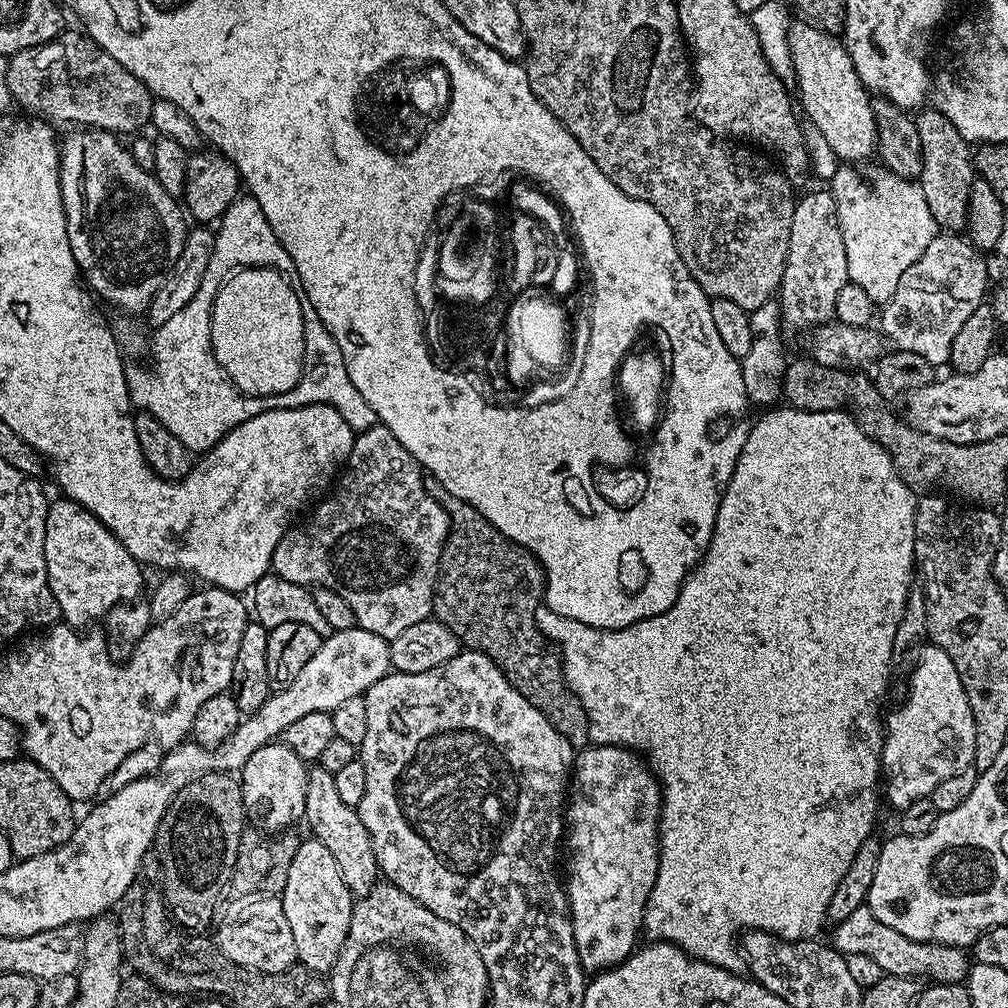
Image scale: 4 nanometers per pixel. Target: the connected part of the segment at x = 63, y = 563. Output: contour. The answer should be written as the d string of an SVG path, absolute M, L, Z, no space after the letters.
M53 499L49 503L46 518L44 553L46 554L48 585L60 607L63 623L71 624L73 628L80 630L83 629L83 624L88 624L91 620L106 615L112 607L115 609L121 602L136 598L131 598L131 596L136 596L140 592L136 579L140 576L142 565L140 561L133 558L130 550L126 550L124 543L93 512L88 512L81 504L75 504L70 499L59 499Z

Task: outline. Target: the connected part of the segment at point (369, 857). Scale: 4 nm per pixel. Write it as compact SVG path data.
M319 766L308 768L303 819L308 820L309 826L312 827L311 835L320 840L322 846L330 850L330 854L334 854L334 862L338 862L338 870L342 870L342 878L348 889L357 897L366 896L378 880L374 846L366 826L362 826L359 811L346 806L346 802L342 802L342 797L338 795L335 777L336 774Z

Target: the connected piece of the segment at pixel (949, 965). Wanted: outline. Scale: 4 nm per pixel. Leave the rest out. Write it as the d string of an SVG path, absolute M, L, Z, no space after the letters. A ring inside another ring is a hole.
M867 906L856 911L842 923L835 925L836 951L843 952L845 957L865 956L878 962L881 973L889 976L918 976L932 982L942 984L959 984L967 977L970 967L970 956L964 948L953 948L951 944L923 944L917 940L898 934L898 930L890 930L890 926L882 926L878 918Z

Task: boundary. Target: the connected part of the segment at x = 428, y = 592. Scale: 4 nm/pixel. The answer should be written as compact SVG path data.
M373 426L359 433L334 487L317 503L321 504L313 510L312 517L285 531L272 555L271 571L286 578L286 582L329 588L342 594L350 602L359 627L389 642L398 638L414 622L432 616L440 559L448 537L448 512L430 498L424 478L420 463L388 428Z

